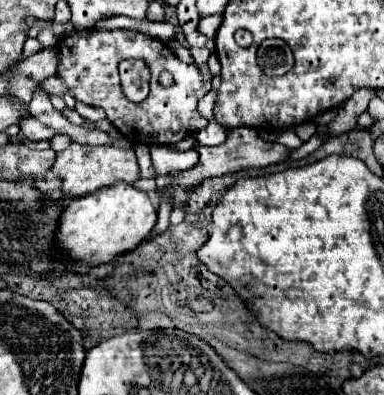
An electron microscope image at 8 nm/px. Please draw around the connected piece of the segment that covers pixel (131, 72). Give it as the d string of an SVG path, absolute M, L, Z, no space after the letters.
M135 58L122 60L119 64L119 74L125 96L133 102L143 102L149 94L149 76L151 76L147 62Z

